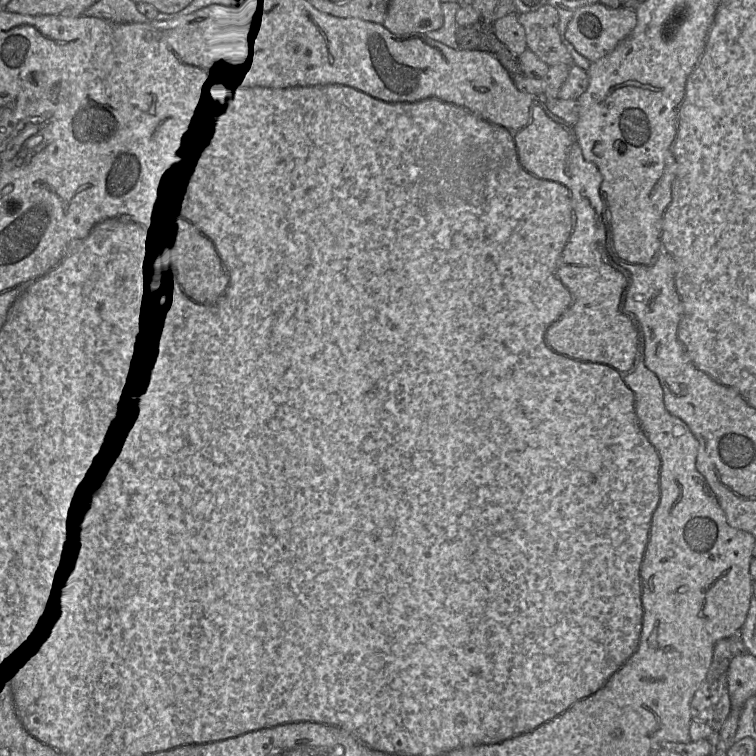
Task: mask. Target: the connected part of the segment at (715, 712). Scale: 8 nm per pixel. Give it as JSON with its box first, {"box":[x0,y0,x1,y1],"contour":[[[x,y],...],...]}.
{"box":[690,640,732,732],"contour":[[[718,640],[706,679],[690,703],[692,721],[705,723],[717,732],[720,732],[731,710],[728,669],[732,657],[729,640]]]}

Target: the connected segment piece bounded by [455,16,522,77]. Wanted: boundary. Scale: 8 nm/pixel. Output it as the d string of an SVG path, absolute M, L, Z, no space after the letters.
M479 17L472 24L457 25L455 31L459 48L485 51L492 54L513 77L522 74L518 57L495 34L493 22Z

